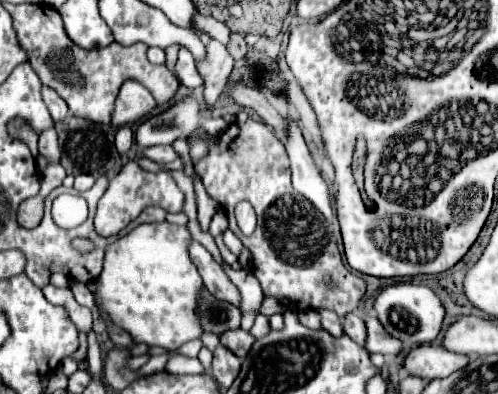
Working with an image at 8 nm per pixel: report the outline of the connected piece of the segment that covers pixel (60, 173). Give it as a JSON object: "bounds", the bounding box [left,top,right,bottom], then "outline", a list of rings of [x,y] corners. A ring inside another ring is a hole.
{"bounds":[38,163,66,200],"outline":[[[60,163],[49,164],[40,172],[40,192],[38,196],[43,200],[53,189],[62,184],[64,176],[66,176],[66,171]]]}

